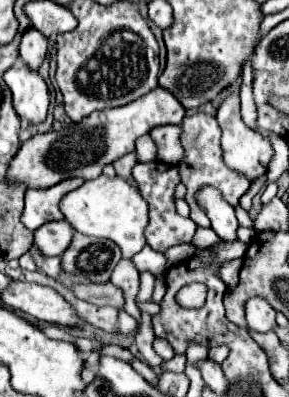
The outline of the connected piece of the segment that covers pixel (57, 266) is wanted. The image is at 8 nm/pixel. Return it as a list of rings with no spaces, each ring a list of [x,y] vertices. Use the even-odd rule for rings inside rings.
[[[35,246],[29,250],[29,254],[35,258],[35,264],[37,264],[39,272],[45,272],[45,274],[51,276],[51,278],[59,278],[59,276],[63,274],[61,258],[59,258],[59,256],[55,256],[55,258],[45,258],[45,256],[41,256],[41,254],[37,252]]]

